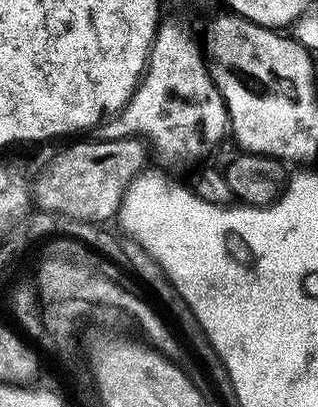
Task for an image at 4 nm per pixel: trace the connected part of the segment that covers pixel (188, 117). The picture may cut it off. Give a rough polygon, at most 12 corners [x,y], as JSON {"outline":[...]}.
{"outline":[[208,62],[156,66],[99,141],[196,166],[229,137]]}

